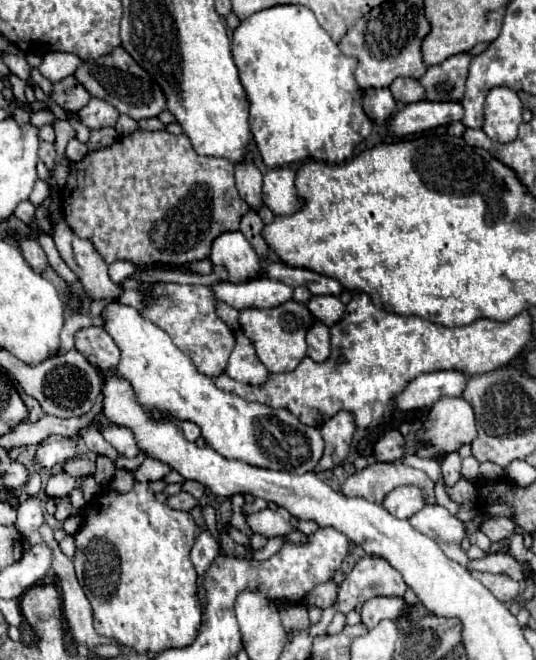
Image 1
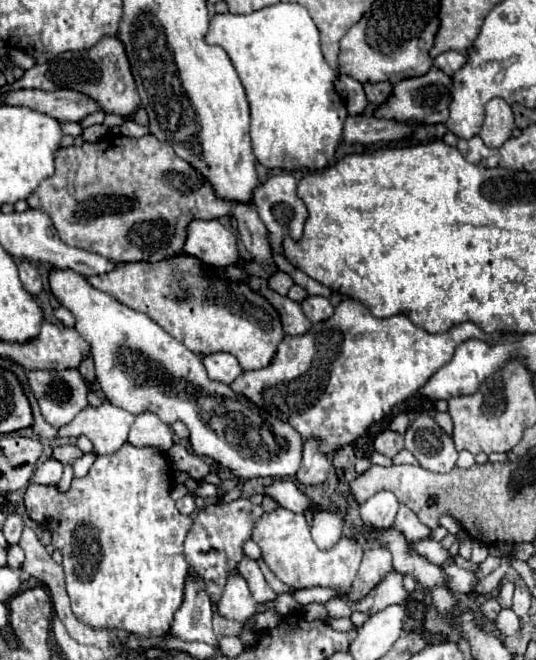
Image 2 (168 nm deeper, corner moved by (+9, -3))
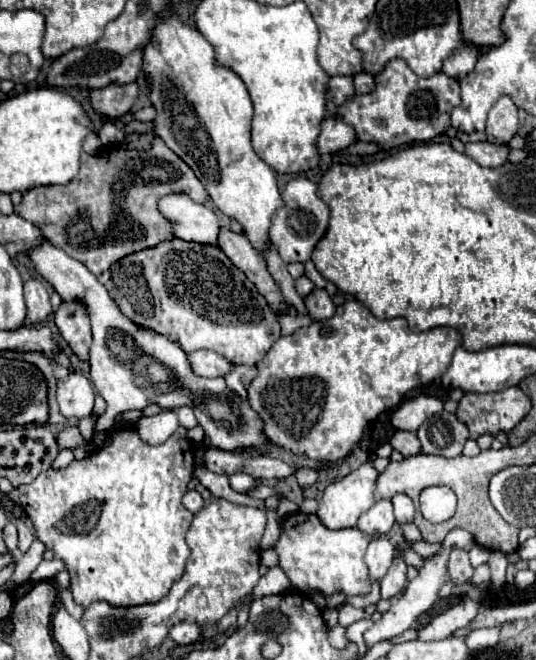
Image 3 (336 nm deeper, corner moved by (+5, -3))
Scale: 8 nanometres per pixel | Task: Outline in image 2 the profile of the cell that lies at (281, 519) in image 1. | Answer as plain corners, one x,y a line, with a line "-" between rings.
283,507
265,513
259,519
253,533
253,541
261,547
263,559
269,565
269,569
293,589
305,589
305,587
329,587
337,591
351,589
351,583
363,557
363,547
355,537
341,537
337,545
333,545
327,551
321,551
311,539
305,515
291,513

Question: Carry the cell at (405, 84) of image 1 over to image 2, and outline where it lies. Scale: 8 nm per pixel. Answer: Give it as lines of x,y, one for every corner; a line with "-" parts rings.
363,83
363,91
369,103
381,105
391,93
391,83

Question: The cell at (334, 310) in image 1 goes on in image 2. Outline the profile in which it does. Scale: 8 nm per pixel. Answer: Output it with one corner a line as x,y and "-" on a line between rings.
309,295
301,303
301,307
303,307
303,313
309,317
311,323
327,321
327,317
331,317
331,313
333,313
333,305
325,297
315,297
315,295

